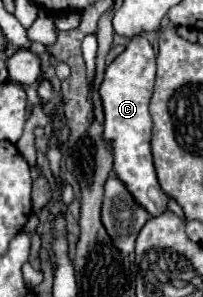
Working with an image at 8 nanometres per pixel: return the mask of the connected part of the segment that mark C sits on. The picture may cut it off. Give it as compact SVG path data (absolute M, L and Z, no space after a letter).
M134 36L128 44L128 48L106 68L106 76L104 82L100 86L100 96L102 96L102 104L104 104L104 138L114 142L114 172L116 176L120 176L120 180L124 180L124 184L128 184L128 190L132 192L132 196L136 196L136 200L140 200L140 204L144 204L144 208L148 210L150 216L158 216L166 210L166 202L168 196L162 192L156 172L154 172L154 162L152 162L152 152L150 152L150 138L152 138L152 118L148 112L148 102L152 98L154 92L154 74L156 74L156 54L152 50L152 46L148 44L146 38L142 36Z

